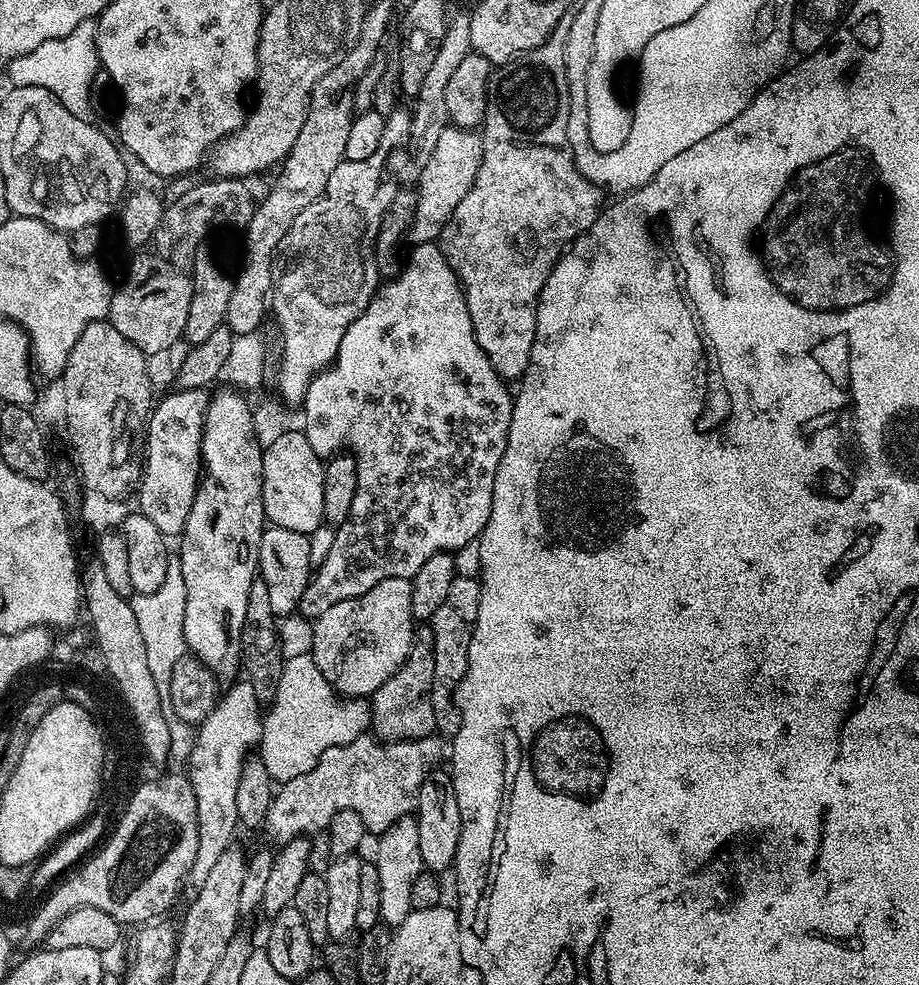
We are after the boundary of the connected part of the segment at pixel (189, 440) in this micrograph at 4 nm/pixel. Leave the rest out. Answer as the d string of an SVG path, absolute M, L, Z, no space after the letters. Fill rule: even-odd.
M185 388L175 390L169 396L164 396L155 401L146 425L148 436L148 453L142 456L142 475L138 481L140 492L139 511L143 512L158 530L162 530L165 537L176 538L183 533L184 523L190 514L190 506L194 506L196 490L202 475L202 461L200 458L200 443L204 433L204 409L208 407L209 393L203 388Z

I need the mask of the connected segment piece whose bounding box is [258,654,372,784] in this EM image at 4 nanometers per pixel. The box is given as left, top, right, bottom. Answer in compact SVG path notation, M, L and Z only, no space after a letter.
M310 654L285 659L275 698L261 719L258 756L273 781L284 783L306 774L331 746L348 745L371 727L372 710L356 698L343 698L318 670Z

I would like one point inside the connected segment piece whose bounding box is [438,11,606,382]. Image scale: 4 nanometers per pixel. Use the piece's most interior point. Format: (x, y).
(528, 199)

